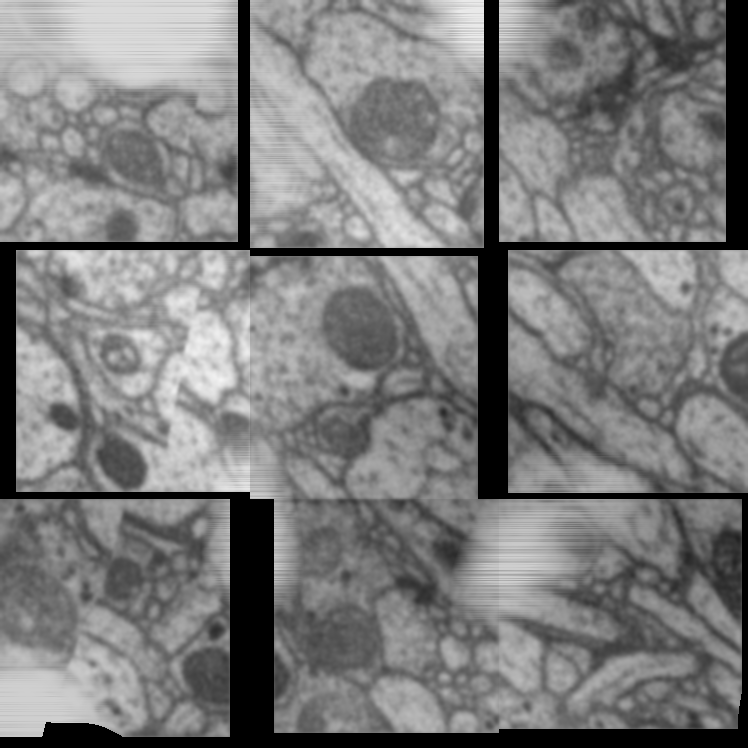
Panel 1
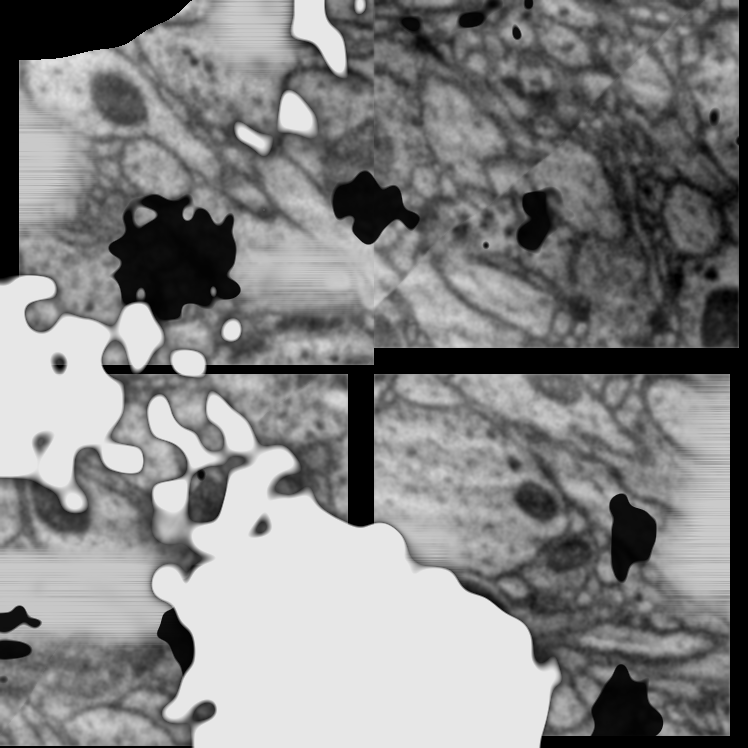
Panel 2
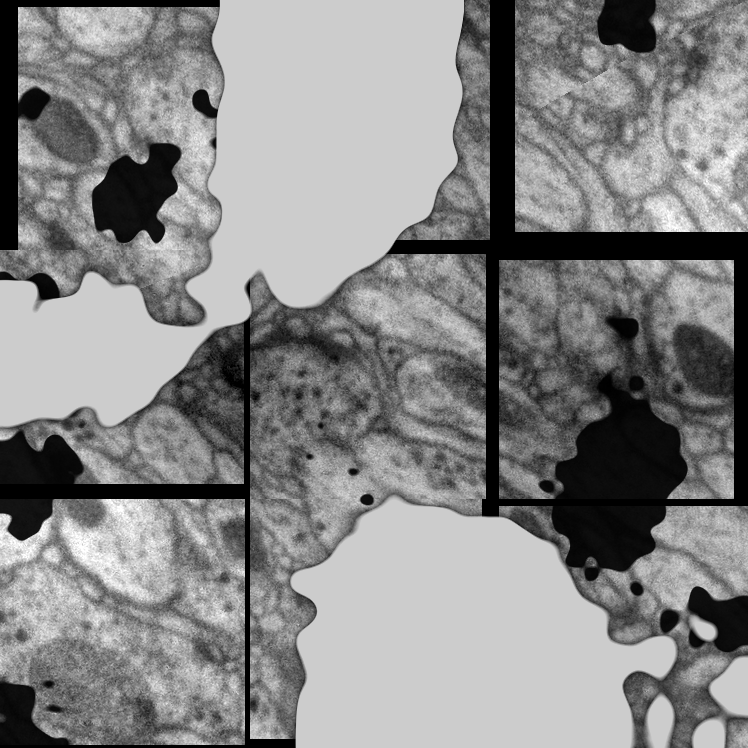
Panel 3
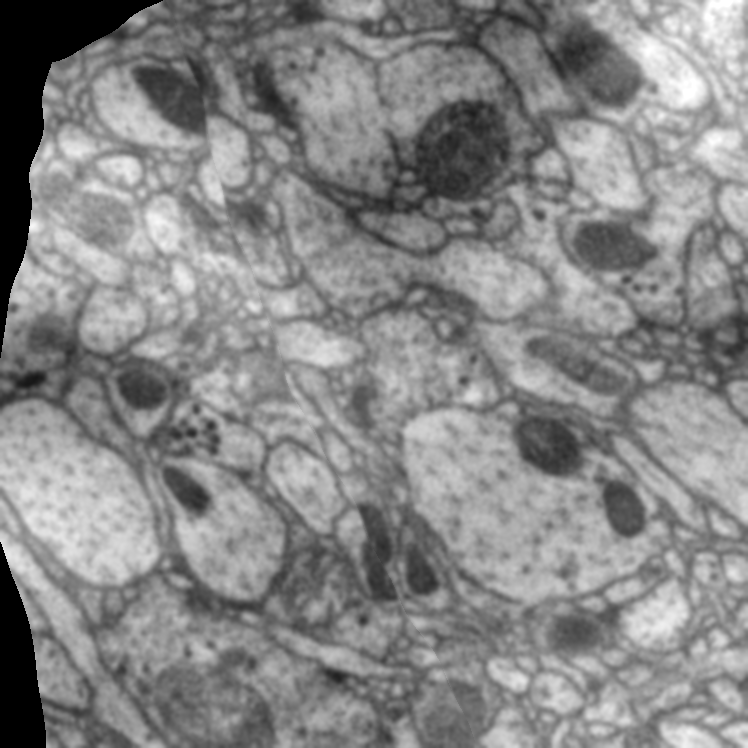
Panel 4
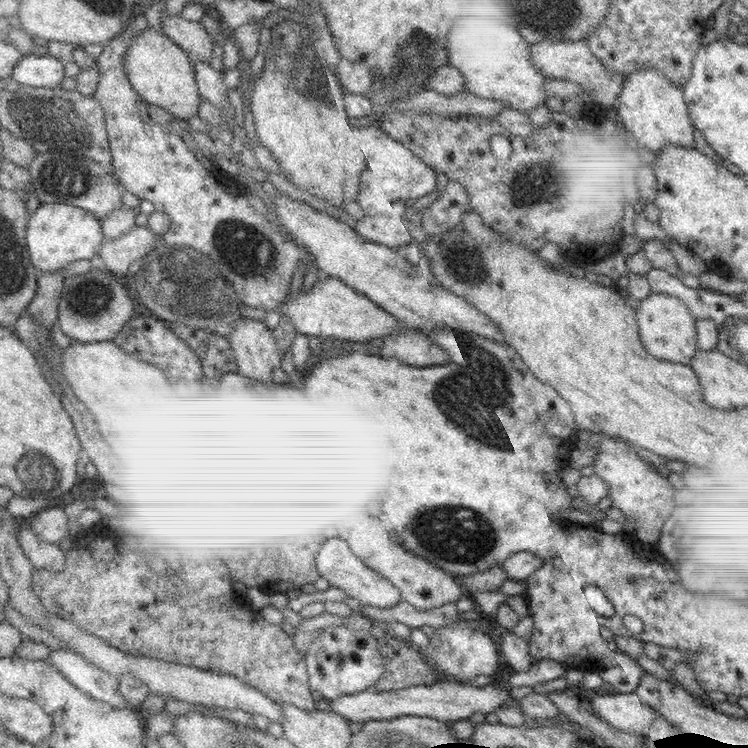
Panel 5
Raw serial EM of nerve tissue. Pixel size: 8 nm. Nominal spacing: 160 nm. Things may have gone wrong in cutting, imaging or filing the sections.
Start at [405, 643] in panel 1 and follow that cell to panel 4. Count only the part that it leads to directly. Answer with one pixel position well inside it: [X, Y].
[511, 736]

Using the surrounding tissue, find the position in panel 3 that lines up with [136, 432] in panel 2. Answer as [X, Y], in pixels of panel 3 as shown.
[164, 425]

